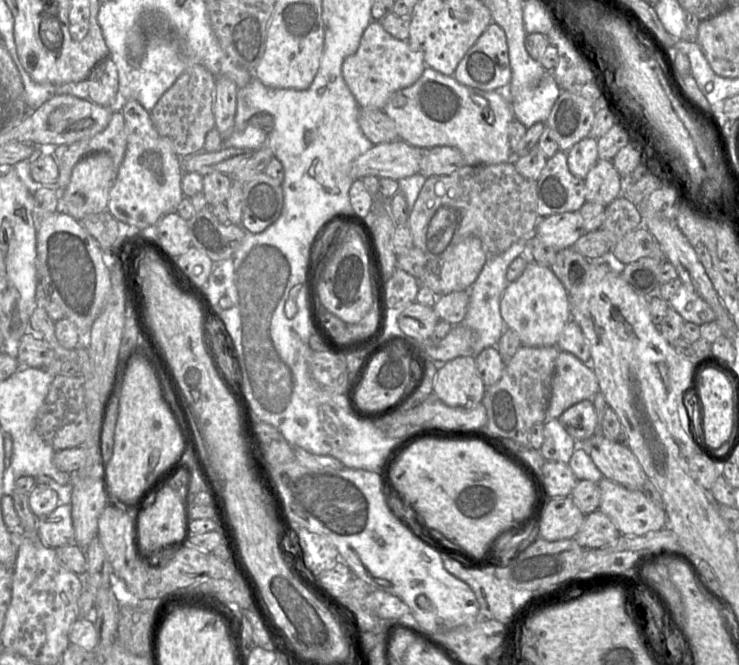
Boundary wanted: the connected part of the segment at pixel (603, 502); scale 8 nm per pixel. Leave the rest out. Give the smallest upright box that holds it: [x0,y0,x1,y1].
[598,477,667,536]

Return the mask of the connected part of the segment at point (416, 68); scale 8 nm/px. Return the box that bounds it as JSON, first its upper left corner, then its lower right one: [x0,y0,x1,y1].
[342,20,426,110]

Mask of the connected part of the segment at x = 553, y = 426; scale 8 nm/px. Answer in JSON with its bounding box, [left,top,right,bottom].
[539,419,578,464]

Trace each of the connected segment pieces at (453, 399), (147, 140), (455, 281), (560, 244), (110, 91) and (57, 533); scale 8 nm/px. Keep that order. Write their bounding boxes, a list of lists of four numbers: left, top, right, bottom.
[[433,356,486,407],[107,100,184,231],[440,236,488,294],[534,211,585,250],[88,57,118,107],[37,504,75,549]]

